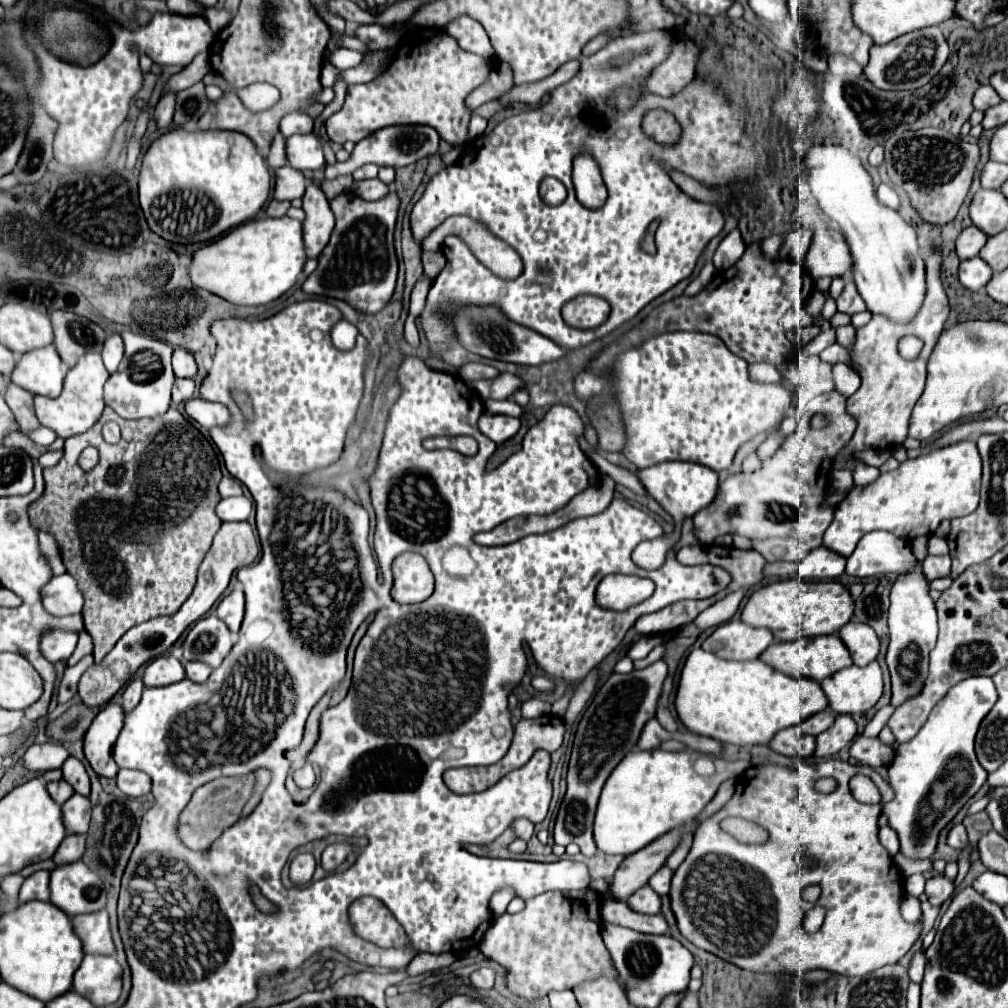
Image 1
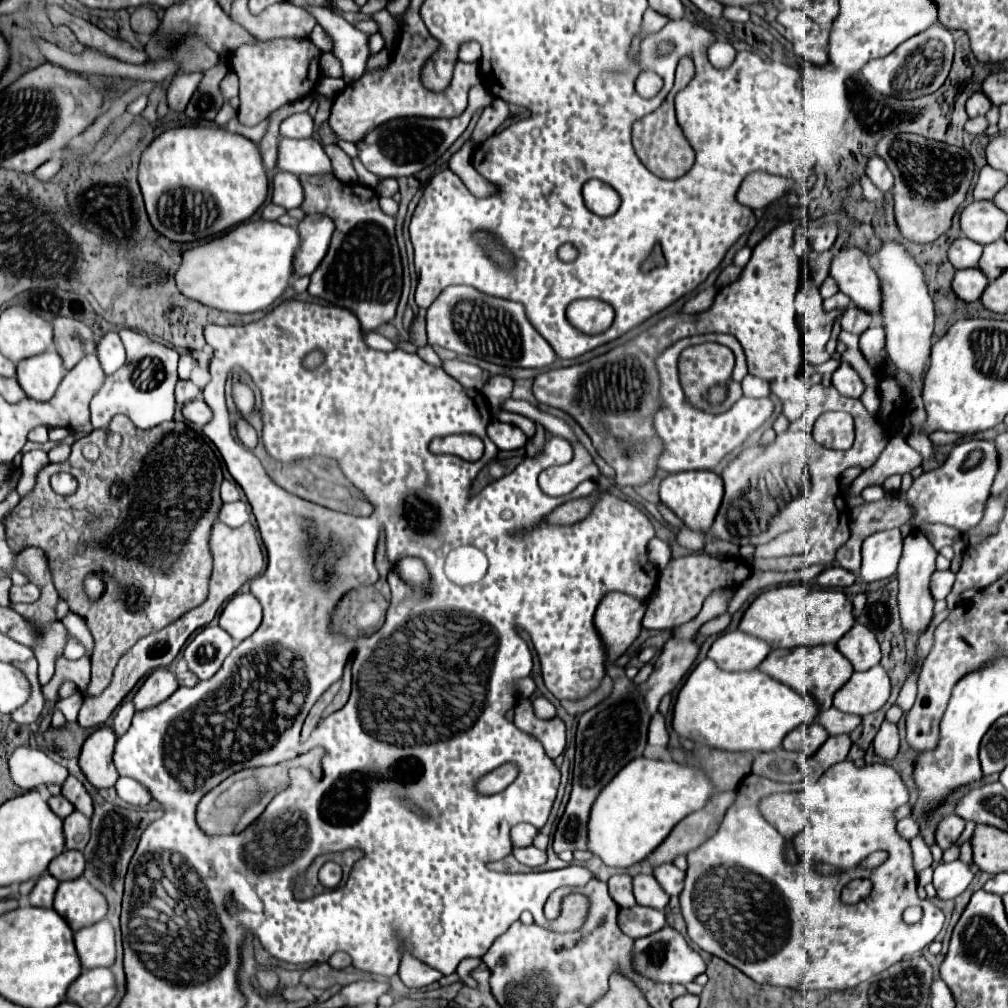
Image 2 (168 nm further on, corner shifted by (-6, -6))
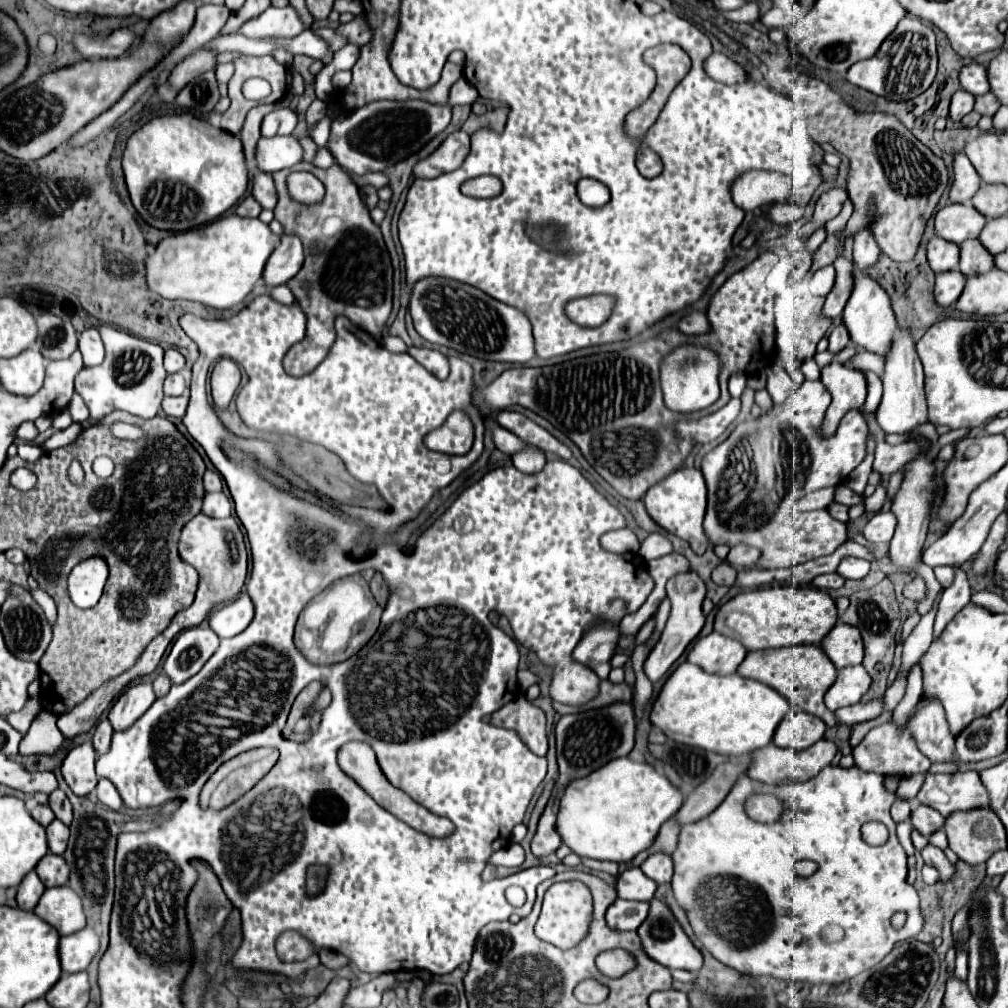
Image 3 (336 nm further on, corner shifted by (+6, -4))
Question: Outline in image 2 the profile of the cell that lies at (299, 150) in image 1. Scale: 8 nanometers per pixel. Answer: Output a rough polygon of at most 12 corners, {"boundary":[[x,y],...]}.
{"boundary":[[283,138],[277,170],[295,176],[331,172],[313,138]]}

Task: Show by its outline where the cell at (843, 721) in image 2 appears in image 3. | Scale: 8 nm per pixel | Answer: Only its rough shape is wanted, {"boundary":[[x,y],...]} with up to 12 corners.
{"boundary":[[883,700],[859,702],[833,712],[839,726],[883,714]]}

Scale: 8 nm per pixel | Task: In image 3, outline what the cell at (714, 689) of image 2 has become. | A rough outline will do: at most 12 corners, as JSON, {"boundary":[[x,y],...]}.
{"boundary":[[683,662],[651,710],[675,742],[767,746],[787,698]]}

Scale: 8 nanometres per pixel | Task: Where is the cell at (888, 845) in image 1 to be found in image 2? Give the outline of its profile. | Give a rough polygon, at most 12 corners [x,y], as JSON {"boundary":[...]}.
{"boundary":[[909,814],[899,820],[897,830],[911,840],[919,834],[917,820]]}

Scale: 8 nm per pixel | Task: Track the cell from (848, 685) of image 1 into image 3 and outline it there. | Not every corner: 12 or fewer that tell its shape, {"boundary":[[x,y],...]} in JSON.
{"boundary":[[863,666],[841,668],[825,694],[825,706],[837,710],[861,702],[871,688]]}

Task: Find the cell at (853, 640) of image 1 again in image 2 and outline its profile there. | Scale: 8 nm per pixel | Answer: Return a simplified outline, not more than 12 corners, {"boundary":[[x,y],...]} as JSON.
{"boundary":[[855,624],[837,650],[857,672],[877,666],[881,650],[875,634]]}

